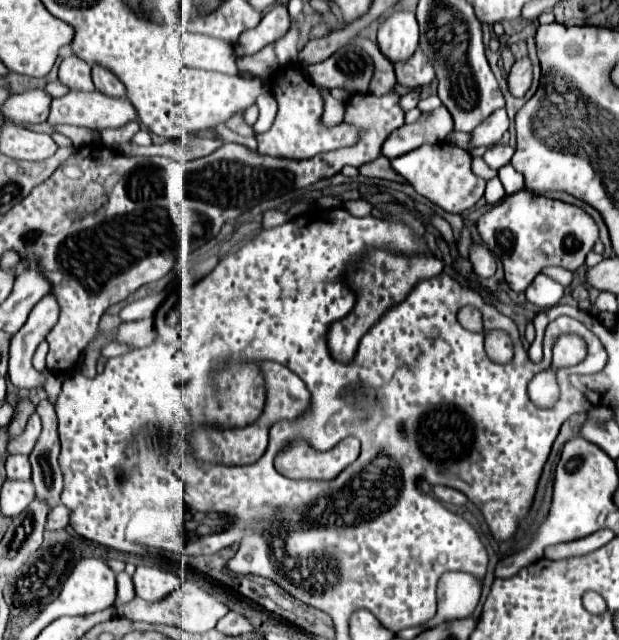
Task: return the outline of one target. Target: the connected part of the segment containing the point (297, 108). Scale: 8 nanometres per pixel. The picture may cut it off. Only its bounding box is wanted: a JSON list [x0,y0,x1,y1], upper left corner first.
[257,64,361,160]

